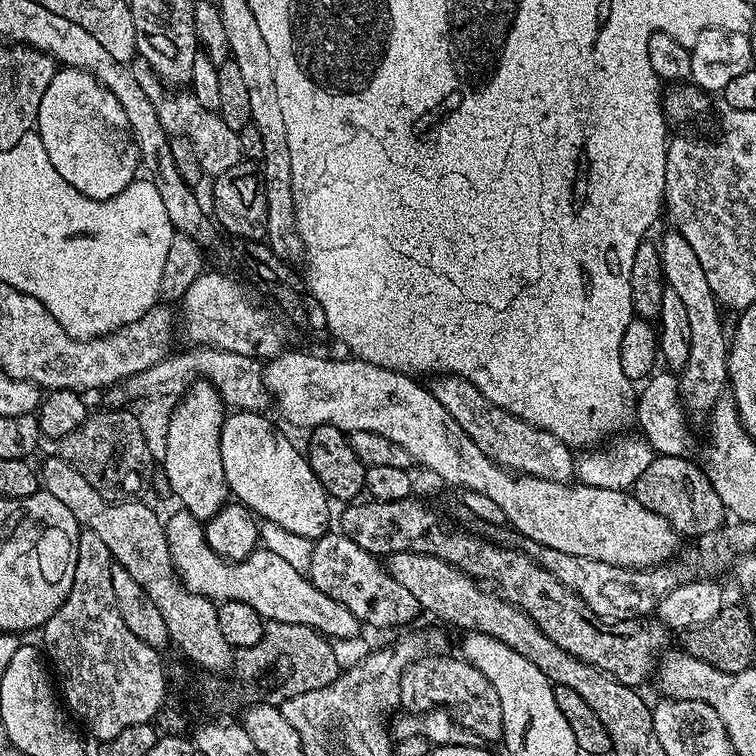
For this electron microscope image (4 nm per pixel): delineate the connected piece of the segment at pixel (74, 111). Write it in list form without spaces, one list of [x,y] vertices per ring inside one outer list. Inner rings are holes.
[[[61,67],[59,71],[52,72],[50,86],[46,86],[42,102],[38,102],[35,131],[42,138],[42,146],[46,146],[46,154],[50,154],[50,162],[54,162],[54,170],[58,170],[62,178],[66,178],[70,187],[78,189],[91,200],[114,198],[137,179],[136,167],[141,167],[142,164],[140,149],[137,148],[132,129],[128,126],[126,110],[112,91],[91,72],[82,68],[66,67]]]

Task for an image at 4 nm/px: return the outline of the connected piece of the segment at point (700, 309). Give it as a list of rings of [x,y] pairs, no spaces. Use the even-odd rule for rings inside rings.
[[[671,230],[664,237],[659,237],[658,247],[667,287],[678,290],[678,295],[686,306],[686,314],[690,318],[690,358],[688,365],[678,376],[680,394],[690,408],[703,408],[704,413],[708,414],[711,413],[716,400],[721,397],[723,392],[720,391],[726,388],[728,380],[726,332],[724,336],[723,330],[720,329],[721,309],[706,282],[702,262],[698,262],[698,254],[694,254],[694,248],[683,233]]]

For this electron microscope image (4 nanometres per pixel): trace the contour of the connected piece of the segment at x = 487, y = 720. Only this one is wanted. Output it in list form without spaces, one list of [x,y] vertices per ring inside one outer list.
[[[448,655],[423,656],[404,671],[400,691],[401,705],[408,710],[416,707],[415,711],[420,714],[432,709],[444,709],[473,737],[476,735],[484,740],[499,741],[504,734],[504,723],[498,690],[494,690],[494,686],[473,664],[463,658],[455,660]]]

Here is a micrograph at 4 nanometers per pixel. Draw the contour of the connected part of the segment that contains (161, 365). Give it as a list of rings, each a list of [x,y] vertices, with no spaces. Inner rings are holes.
[[[198,346],[182,354],[164,357],[154,366],[129,376],[123,384],[113,385],[105,391],[105,404],[109,409],[120,410],[127,407],[130,400],[146,396],[150,400],[160,400],[168,396],[171,398],[183,395],[192,381],[199,376],[215,385],[223,398],[225,405],[241,411],[257,411],[266,401],[263,365],[255,357],[236,354],[218,346]]]

